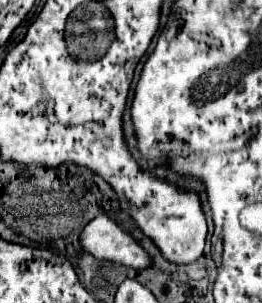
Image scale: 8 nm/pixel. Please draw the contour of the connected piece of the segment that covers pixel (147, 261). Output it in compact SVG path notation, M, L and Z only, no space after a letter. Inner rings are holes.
M107 216L93 218L85 226L81 234L81 244L91 256L99 260L113 260L131 268L151 266L151 258L141 248L141 244Z

